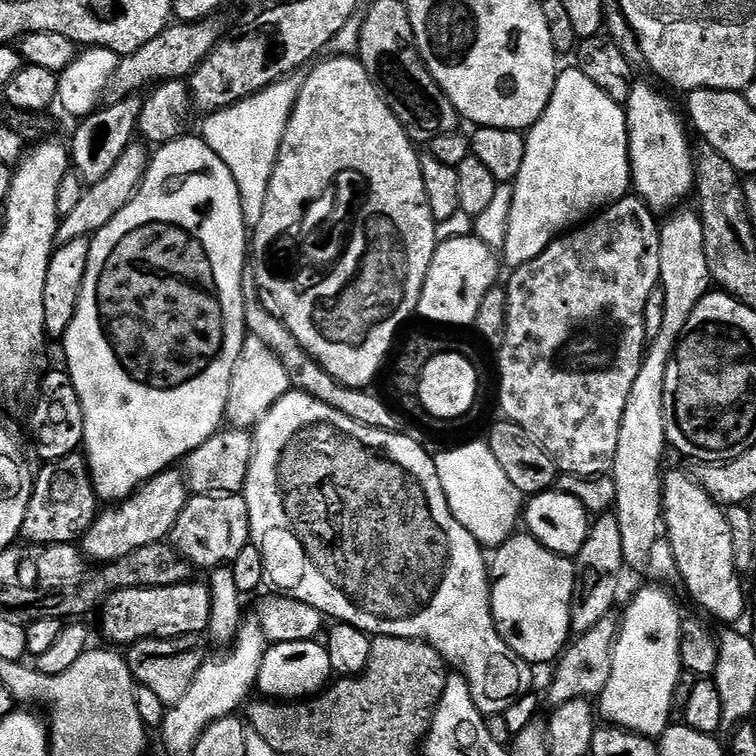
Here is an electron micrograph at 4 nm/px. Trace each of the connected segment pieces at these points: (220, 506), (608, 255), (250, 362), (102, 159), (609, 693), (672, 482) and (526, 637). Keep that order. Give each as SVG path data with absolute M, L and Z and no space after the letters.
M236 494L193 495L178 514L170 544L192 565L193 569L215 570L231 565L238 554L250 543L250 522L243 499Z
M629 194L620 199L616 204L610 204L607 208L595 213L587 222L581 223L579 226L567 231L564 235L559 236L550 246L546 246L546 250L542 250L542 254L538 254L538 258L534 258L530 262L526 262L520 268L515 269L511 273L512 277L506 281L508 290L508 305L506 306L506 326L508 333L504 339L504 345L498 350L500 356L500 408L503 419L514 422L518 426L522 426L522 430L526 430L526 434L530 434L530 438L534 438L534 442L538 442L538 446L542 446L542 450L546 450L546 454L550 454L550 458L554 458L557 469L565 476L606 476L609 475L614 466L614 453L618 451L618 433L622 430L622 413L626 411L626 398L630 398L630 390L634 387L634 378L638 378L638 370L640 363L644 357L646 347L646 329L644 326L644 315L646 314L646 298L650 298L652 291L660 283L660 263L658 262L658 242L660 241L660 224L658 223L657 213L653 212L639 196Z
M245 335L244 345L238 354L238 362L234 362L234 374L230 374L230 394L226 398L226 410L224 415L227 423L234 428L255 429L262 418L292 388L291 380L287 376L286 367L274 354L270 347L266 346L260 338L251 335Z
M137 94L122 102L101 106L77 123L80 125L72 136L72 144L70 143L70 164L84 179L85 185L91 186L102 182L102 178L106 178L106 174L114 170L118 158L122 158L124 151L134 143L143 105L144 96Z
M644 587L648 588L642 589L622 612L610 682L606 682L606 690L598 697L598 712L613 728L658 738L673 719L674 686L678 686L682 671L678 650L682 613L667 587Z
M669 471L664 478L664 521L668 527L668 537L670 538L670 546L674 550L674 562L678 566L680 571L679 579L684 580L684 588L692 595L692 600L701 608L704 612L709 612L713 616L713 621L721 620L724 626L732 626L735 620L740 620L744 616L744 584L742 581L742 573L734 566L734 542L730 538L730 522L728 521L727 511L721 505L717 504L713 500L710 494L706 494L706 490L698 483L691 475L688 476L684 472L672 472Z
M527 534L511 536L504 544L495 549L490 560L490 583L492 585L492 617L496 629L502 634L506 646L514 650L527 664L551 665L564 651L570 640L572 623L570 610L572 609L572 595L576 589L576 565L567 556L559 556L546 546L542 546Z

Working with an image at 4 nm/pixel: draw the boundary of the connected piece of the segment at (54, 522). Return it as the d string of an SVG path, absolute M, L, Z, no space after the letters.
M71 452L66 454L66 458L47 461L43 467L34 476L32 497L26 510L26 519L22 521L20 540L25 545L35 546L83 541L98 515L98 497L92 485L87 455Z

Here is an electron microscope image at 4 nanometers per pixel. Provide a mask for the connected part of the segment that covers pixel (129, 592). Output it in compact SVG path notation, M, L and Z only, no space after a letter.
M189 582L161 588L120 589L113 593L99 609L100 628L108 640L131 646L139 640L165 640L175 636L200 636L208 632L212 618L212 590L207 583Z

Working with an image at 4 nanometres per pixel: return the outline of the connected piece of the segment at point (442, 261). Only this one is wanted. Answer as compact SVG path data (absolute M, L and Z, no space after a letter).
M475 234L439 241L416 307L418 316L424 320L433 320L436 324L475 325L478 306L482 306L486 290L497 287L500 268L502 264L497 253Z

